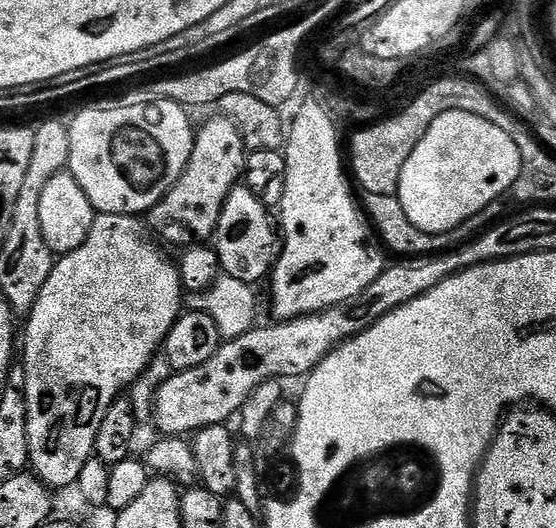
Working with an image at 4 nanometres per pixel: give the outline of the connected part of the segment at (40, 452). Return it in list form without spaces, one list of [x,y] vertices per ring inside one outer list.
[[[97,214],[96,220],[92,223],[90,233],[86,241],[74,253],[61,255],[55,260],[50,277],[46,285],[42,285],[42,293],[38,301],[32,306],[27,314],[28,328],[22,331],[22,343],[24,339],[24,360],[22,366],[26,373],[26,385],[24,396],[26,397],[26,409],[28,410],[28,457],[31,470],[37,479],[42,480],[49,488],[56,487],[71,488],[82,469],[93,458],[96,450],[96,438],[98,429],[102,429],[102,417],[114,405],[116,399],[121,398],[123,387],[128,387],[148,366],[156,355],[156,350],[165,346],[170,329],[175,325],[182,314],[180,308],[180,293],[182,286],[180,272],[175,262],[171,263],[158,248],[152,244],[153,236],[149,228],[135,215],[102,215]]]

